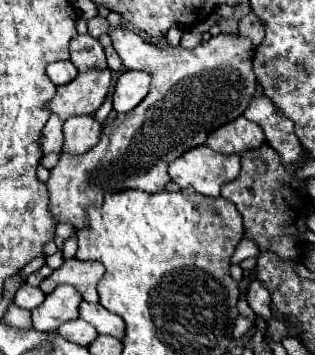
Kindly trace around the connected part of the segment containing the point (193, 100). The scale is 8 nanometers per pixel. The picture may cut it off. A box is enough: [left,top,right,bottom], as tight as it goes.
[46,18,256,228]

